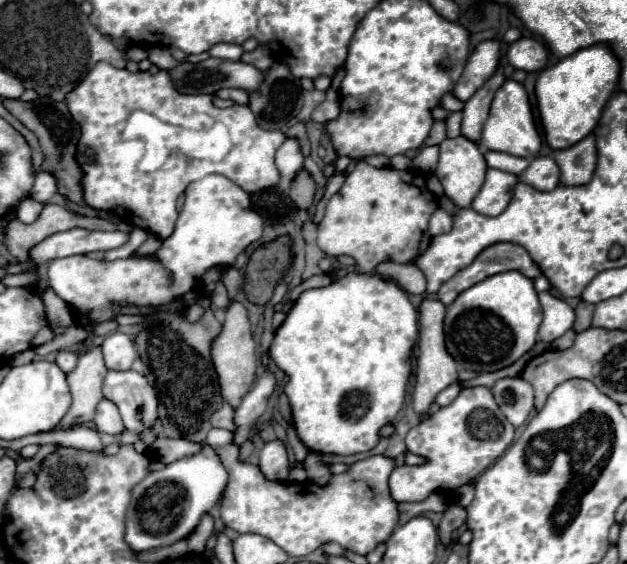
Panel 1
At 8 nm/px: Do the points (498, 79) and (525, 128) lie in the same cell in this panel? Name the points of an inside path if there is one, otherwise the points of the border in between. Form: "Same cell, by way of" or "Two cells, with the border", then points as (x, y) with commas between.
Two cells, with the border (480, 147), (484, 123), (488, 119), (494, 93), (502, 86), (505, 79)

